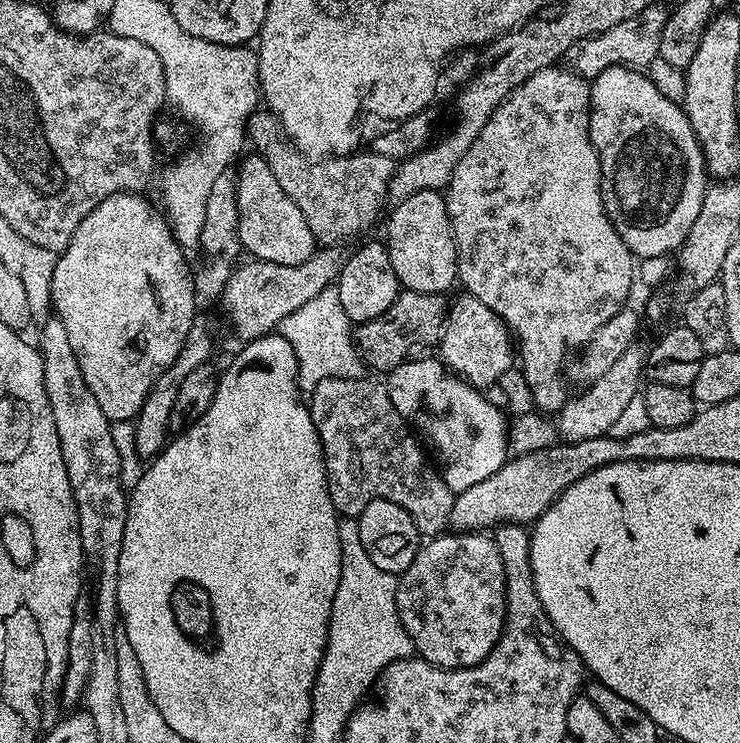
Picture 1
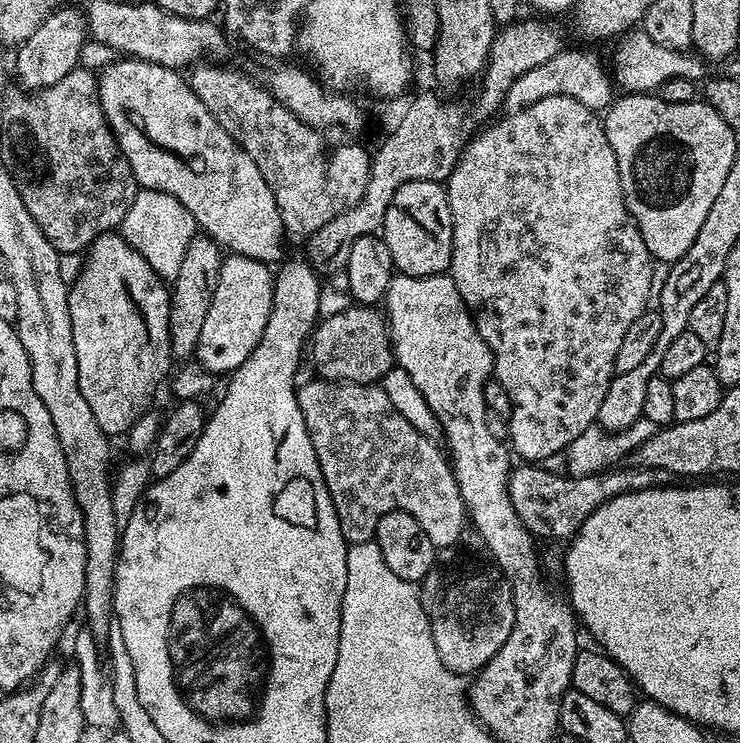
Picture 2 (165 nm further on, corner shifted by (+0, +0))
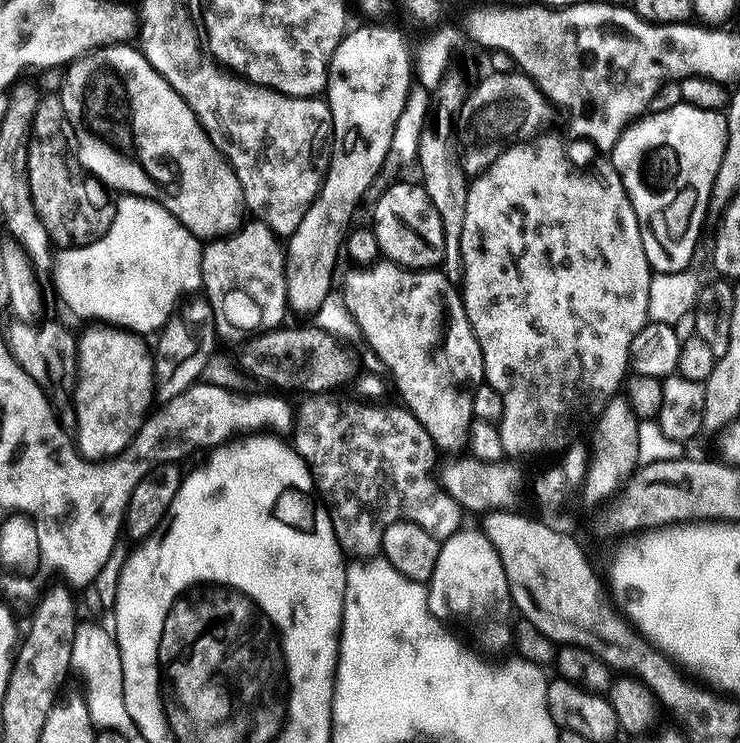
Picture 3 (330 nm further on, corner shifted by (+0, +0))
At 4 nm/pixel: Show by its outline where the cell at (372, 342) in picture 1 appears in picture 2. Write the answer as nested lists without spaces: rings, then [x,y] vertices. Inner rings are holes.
[[[350,306],[338,314],[323,317],[310,337],[310,356],[311,352],[315,375],[338,384],[375,384],[394,366],[392,337],[388,335],[385,313],[372,306]]]

